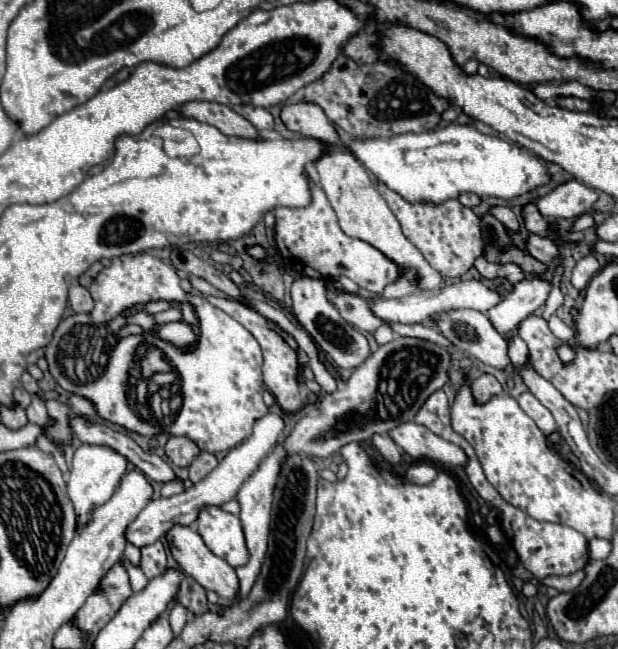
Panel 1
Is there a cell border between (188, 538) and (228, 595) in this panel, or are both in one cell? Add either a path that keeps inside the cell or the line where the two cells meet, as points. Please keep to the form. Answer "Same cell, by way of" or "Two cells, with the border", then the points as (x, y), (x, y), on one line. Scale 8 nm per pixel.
Same cell, by way of (194, 565), (207, 571), (217, 576)

